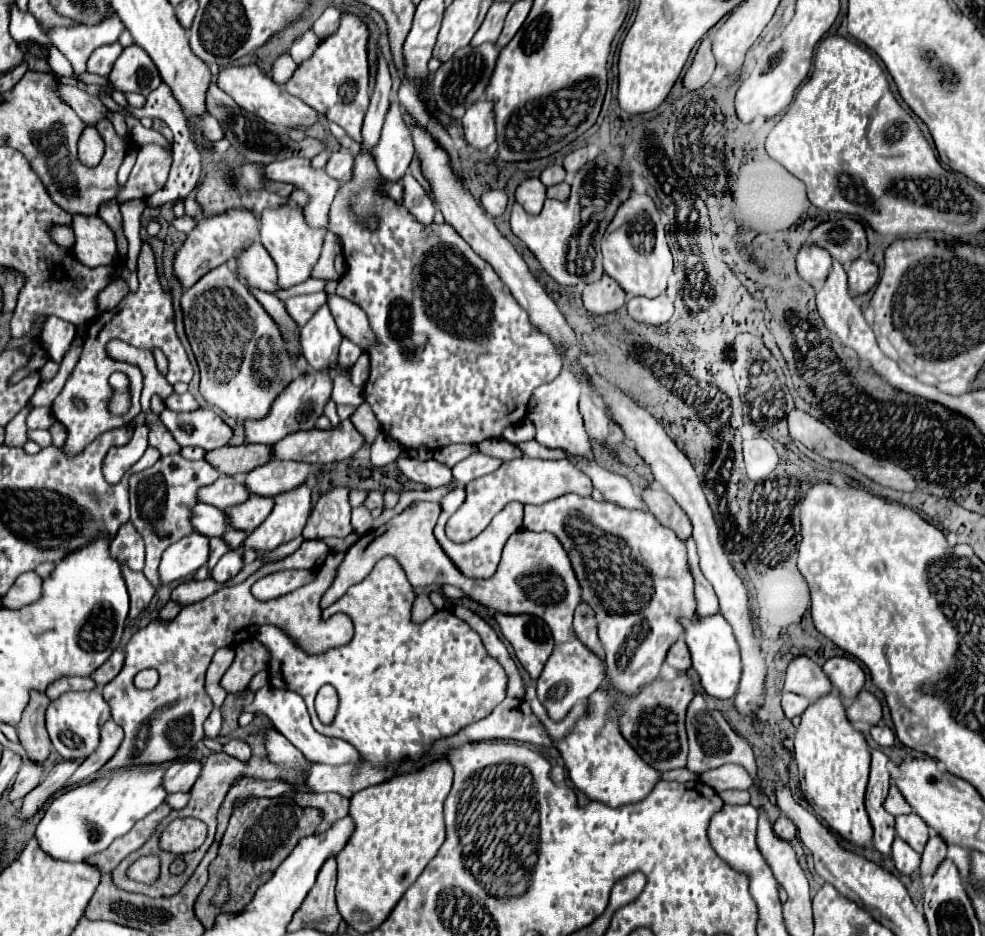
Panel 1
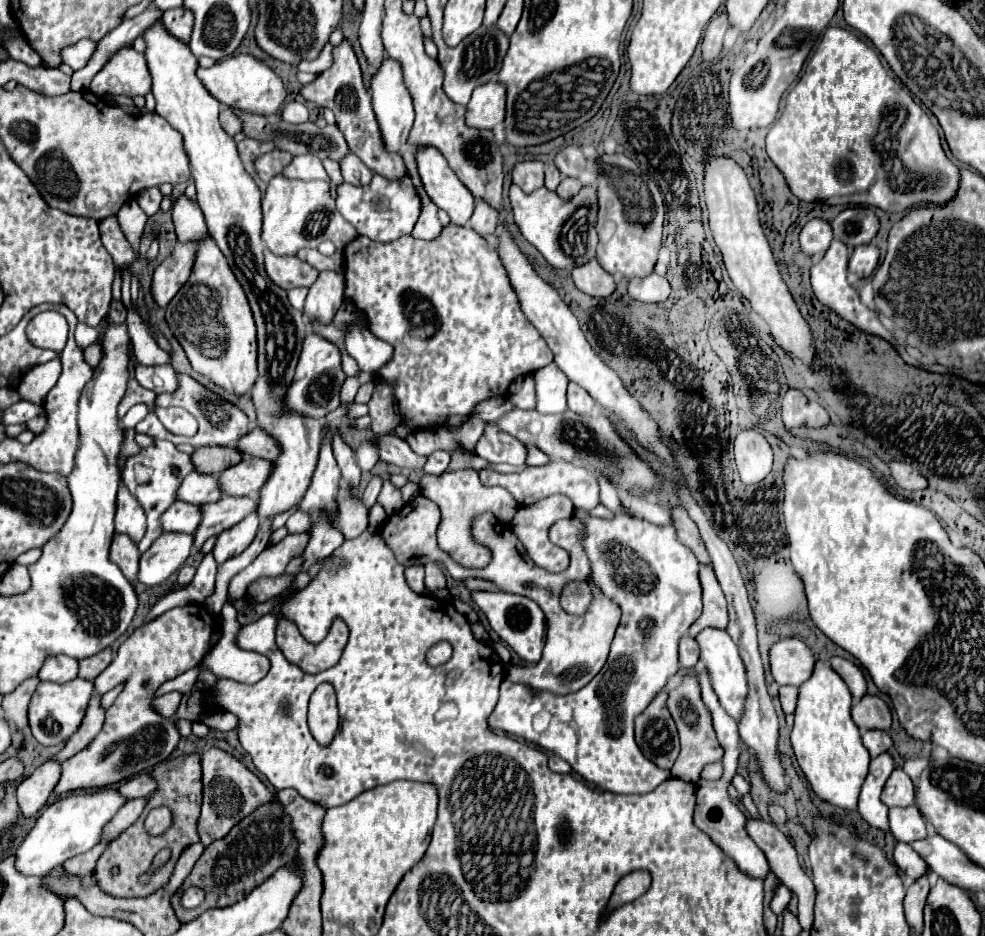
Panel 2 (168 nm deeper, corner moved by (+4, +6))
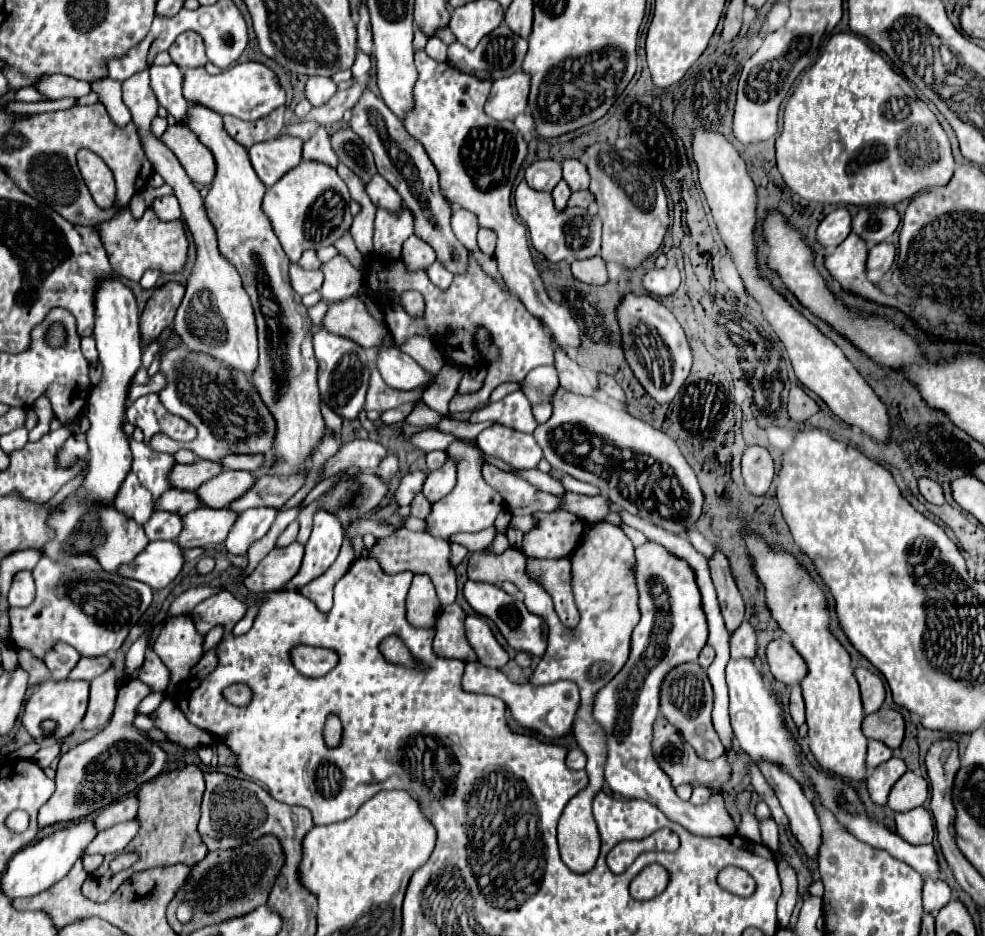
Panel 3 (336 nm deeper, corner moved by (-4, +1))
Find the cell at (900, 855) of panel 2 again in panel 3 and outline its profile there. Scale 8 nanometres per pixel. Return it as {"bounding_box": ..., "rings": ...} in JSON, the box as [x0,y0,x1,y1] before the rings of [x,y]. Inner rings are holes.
{"bounding_box":[922,877,952,915],"rings":[[[924,877],[922,899],[924,899],[924,911],[936,915],[942,909],[942,905],[946,905],[952,899],[950,897],[950,887],[942,879]]]}

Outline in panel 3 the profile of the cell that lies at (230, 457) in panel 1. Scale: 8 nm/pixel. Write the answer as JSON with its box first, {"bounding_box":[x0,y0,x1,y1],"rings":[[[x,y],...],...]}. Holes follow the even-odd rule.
{"bounding_box":[172,461,222,491],"rings":[[[196,461],[192,465],[176,465],[172,469],[172,485],[178,489],[196,491],[200,485],[222,473],[222,465],[214,461]]]}

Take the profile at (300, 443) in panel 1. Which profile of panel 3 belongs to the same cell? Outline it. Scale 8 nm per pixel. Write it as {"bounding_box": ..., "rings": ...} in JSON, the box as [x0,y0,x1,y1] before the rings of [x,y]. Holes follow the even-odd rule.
{"bounding_box":[220,455,264,471],"rings":[[[228,455],[220,461],[226,469],[236,469],[236,471],[256,471],[264,463],[264,455]]]}

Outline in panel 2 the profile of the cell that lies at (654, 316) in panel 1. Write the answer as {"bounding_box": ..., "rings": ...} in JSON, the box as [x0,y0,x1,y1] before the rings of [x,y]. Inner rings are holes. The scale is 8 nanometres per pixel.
{"bounding_box":[628,272,670,302],"rings":[[[652,272],[644,278],[630,280],[628,294],[630,298],[640,302],[664,302],[670,296],[670,284],[664,276],[658,276]]]}

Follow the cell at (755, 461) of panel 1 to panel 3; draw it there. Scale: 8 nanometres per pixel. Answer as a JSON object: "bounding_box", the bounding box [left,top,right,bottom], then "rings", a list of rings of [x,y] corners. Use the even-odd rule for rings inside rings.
{"bounding_box":[742,445,774,495],"rings":[[[752,445],[742,455],[742,475],[750,493],[764,495],[774,479],[774,459],[766,447]]]}

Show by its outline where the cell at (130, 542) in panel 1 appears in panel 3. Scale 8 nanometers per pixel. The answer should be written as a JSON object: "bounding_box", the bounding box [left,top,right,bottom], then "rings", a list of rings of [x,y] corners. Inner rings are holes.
{"bounding_box":[114,475,154,525],"rings":[[[128,475],[124,485],[120,487],[120,495],[114,501],[114,507],[120,509],[128,519],[136,521],[138,525],[144,525],[150,521],[154,513],[154,501],[152,495],[140,485],[136,475]]]}

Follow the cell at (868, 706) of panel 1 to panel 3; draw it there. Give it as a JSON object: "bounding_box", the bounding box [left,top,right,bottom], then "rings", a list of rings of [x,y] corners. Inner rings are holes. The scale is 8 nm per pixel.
{"bounding_box":[862,707,904,749],"rings":[[[882,707],[876,713],[864,717],[862,729],[868,739],[878,739],[890,749],[896,749],[904,737],[904,719],[898,711]]]}

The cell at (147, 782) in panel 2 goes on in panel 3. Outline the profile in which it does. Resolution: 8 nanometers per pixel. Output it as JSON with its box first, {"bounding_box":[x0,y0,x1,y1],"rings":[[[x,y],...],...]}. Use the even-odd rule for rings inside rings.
{"bounding_box":[96,795,138,831],"rings":[[[128,795],[108,807],[104,807],[96,817],[96,825],[98,825],[98,831],[104,831],[108,829],[110,825],[116,825],[116,823],[122,823],[122,821],[128,821],[128,819],[134,819],[138,813],[138,797],[136,795]]]}

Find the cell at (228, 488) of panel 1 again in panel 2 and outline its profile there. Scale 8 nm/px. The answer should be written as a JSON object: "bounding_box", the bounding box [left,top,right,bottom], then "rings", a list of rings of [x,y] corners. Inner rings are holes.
{"bounding_box":[176,472,222,506],"rings":[[[190,472],[184,478],[184,484],[176,492],[176,500],[188,502],[188,504],[196,504],[196,506],[214,502],[220,496],[222,496],[222,492],[220,492],[216,476],[200,474],[200,472]]]}

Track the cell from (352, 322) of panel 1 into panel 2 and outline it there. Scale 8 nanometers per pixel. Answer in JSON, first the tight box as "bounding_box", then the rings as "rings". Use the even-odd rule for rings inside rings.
{"bounding_box":[346,328,392,374],"rings":[[[350,328],[346,332],[346,352],[358,362],[360,370],[376,374],[392,360],[392,346],[376,338],[368,328]]]}

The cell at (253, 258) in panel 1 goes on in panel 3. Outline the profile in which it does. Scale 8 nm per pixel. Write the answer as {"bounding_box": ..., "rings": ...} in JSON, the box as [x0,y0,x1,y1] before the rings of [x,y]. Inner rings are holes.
{"bounding_box":[290,263,324,295],"rings":[[[290,263],[290,283],[298,295],[308,295],[312,291],[320,291],[322,281],[324,281],[324,277],[322,277],[320,269],[306,271],[298,263]]]}

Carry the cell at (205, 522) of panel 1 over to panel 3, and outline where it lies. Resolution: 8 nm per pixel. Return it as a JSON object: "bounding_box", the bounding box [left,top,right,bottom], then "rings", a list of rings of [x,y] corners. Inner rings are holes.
{"bounding_box":[144,511,182,541],"rings":[[[156,511],[152,515],[152,521],[148,521],[148,525],[144,525],[144,531],[150,541],[176,539],[182,531],[182,515],[168,513],[168,511]]]}

